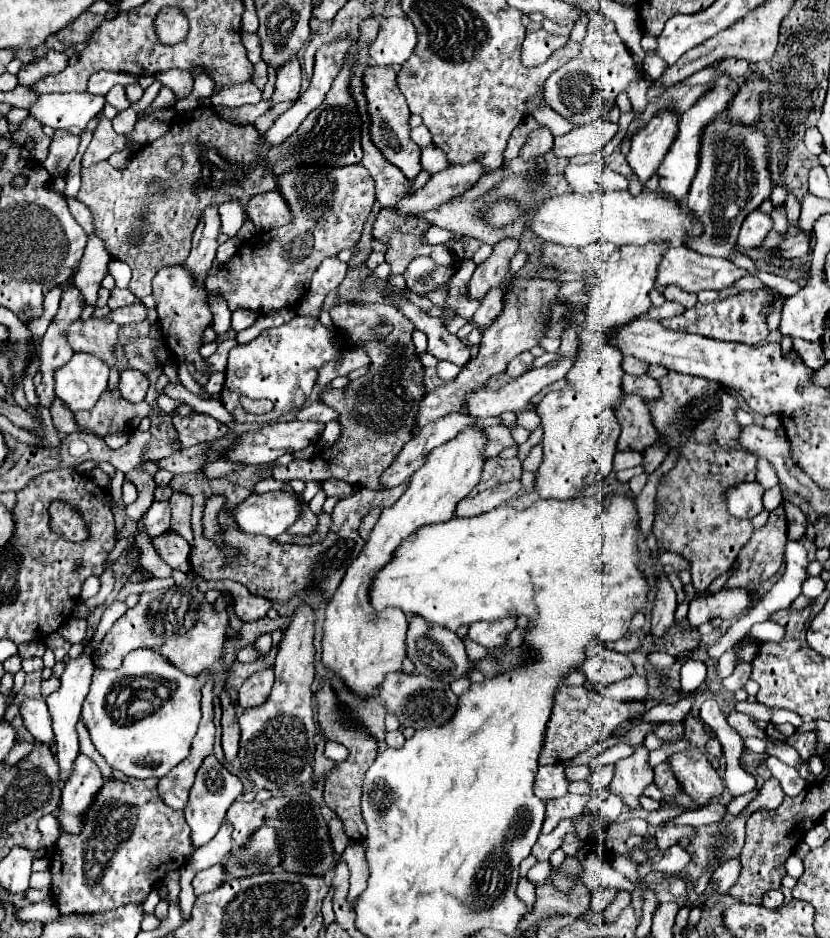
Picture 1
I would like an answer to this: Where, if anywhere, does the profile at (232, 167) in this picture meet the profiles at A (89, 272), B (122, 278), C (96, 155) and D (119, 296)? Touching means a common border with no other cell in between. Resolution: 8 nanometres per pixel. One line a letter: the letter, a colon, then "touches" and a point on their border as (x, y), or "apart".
A: touches (103, 245)
B: touches (128, 266)
C: touches (94, 164)
D: touches (133, 293)

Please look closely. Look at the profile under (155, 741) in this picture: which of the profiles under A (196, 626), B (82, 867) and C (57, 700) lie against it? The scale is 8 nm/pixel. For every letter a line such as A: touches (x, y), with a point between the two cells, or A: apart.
A: touches (158, 654)
B: touches (143, 778)
C: touches (87, 694)

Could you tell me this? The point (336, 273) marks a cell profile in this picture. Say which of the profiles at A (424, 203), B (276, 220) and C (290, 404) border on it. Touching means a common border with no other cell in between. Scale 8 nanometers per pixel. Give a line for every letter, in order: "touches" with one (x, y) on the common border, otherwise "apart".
A: apart
B: apart
C: touches (307, 315)

